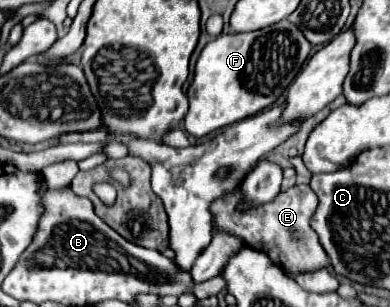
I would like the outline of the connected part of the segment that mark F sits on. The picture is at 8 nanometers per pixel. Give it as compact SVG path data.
M288 19L252 33L228 33L212 39L196 63L194 81L188 89L190 109L184 117L184 129L192 137L204 137L270 107L300 73L310 49L312 45L302 31Z

